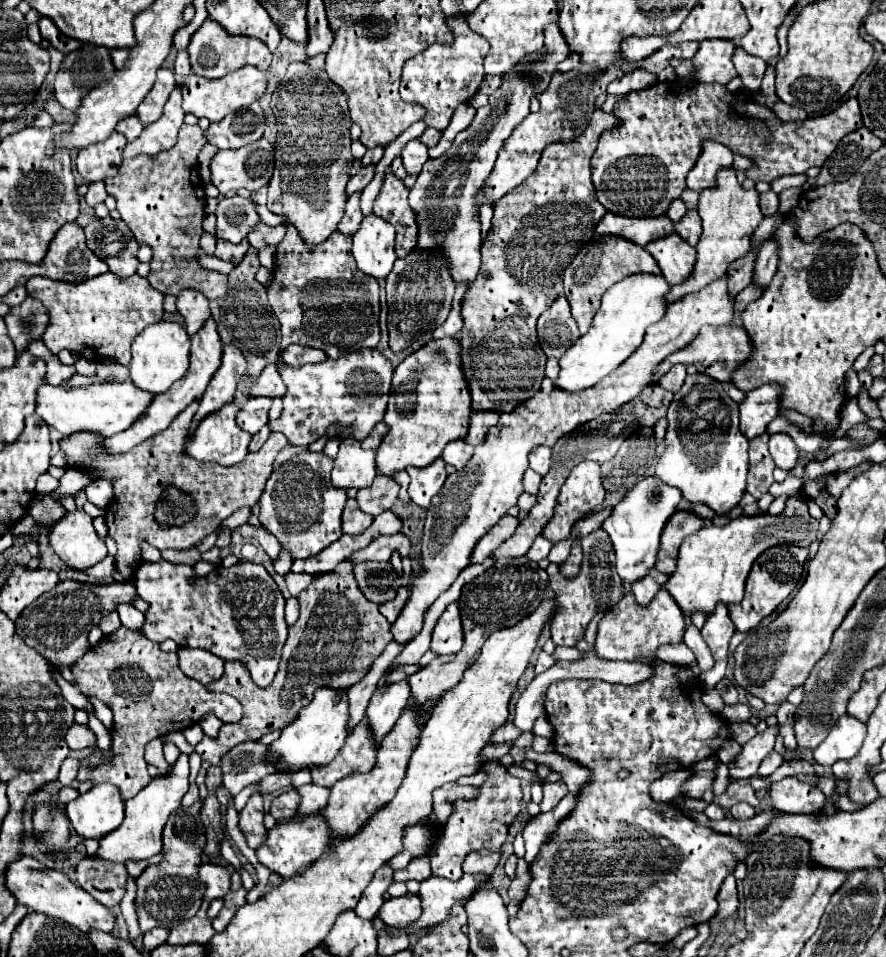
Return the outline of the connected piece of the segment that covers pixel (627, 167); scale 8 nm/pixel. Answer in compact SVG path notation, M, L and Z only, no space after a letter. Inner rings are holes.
M658 82L640 92L632 92L628 100L622 100L614 110L616 116L624 116L624 124L618 130L604 132L598 148L592 156L592 182L598 194L600 204L620 216L660 216L666 214L670 202L682 194L686 188L686 174L694 166L700 154L700 142L704 138L716 140L728 146L732 152L740 152L748 158L754 158L758 164L746 172L754 182L772 182L784 174L804 174L812 166L822 166L824 160L832 154L836 144L850 132L862 126L862 116L858 110L858 100L848 98L840 108L826 116L808 118L804 122L782 122L768 108L762 108L754 102L748 90L742 94L732 94L720 84L684 84L684 82Z

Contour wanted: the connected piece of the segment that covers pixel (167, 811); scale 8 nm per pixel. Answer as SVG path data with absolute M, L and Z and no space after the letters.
M180 754L176 764L170 766L166 774L160 774L150 780L144 790L140 790L134 798L126 800L126 816L124 822L118 826L118 830L112 830L112 834L106 834L100 840L100 848L96 852L98 858L124 864L128 860L146 860L162 850L162 828L170 814L180 808L182 796L188 792L188 756Z

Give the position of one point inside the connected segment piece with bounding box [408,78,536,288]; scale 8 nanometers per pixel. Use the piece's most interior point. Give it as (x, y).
(444, 197)

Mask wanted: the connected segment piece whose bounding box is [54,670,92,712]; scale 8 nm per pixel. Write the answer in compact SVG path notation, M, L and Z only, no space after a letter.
M56 670L56 684L60 686L60 692L62 692L62 696L74 706L74 708L80 708L80 710L86 710L86 712L92 712L92 704L90 704L90 700L88 698L84 698L84 694L76 688L76 686L72 686L70 682L66 682L64 680L64 676Z

